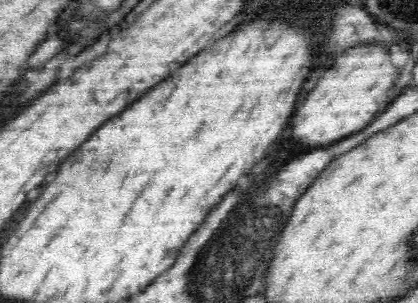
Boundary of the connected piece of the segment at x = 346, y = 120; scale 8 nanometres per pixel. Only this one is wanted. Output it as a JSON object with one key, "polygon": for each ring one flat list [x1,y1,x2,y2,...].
{"polygon":[[363,45,345,51,335,65,323,73,317,85,309,91,303,105,293,115,293,137,295,141,311,147,331,145,373,121,373,117,385,107,389,93,393,91,397,67,391,63,391,55,379,45]]}

